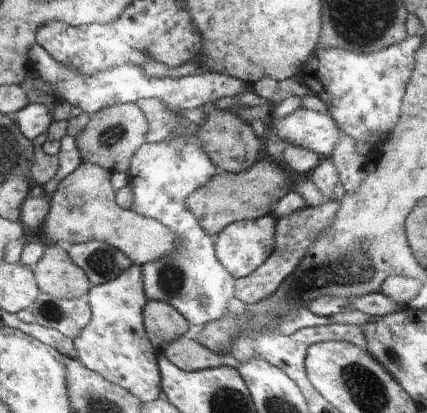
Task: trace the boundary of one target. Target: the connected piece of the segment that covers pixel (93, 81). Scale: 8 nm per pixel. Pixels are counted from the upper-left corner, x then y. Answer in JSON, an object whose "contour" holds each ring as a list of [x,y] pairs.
{"contour":[[[34,43],[29,48],[30,63],[34,63],[34,68],[42,77],[44,83],[48,83],[60,97],[60,101],[66,101],[74,107],[80,107],[82,113],[96,113],[105,107],[116,105],[117,103],[137,102],[142,98],[157,98],[161,103],[166,103],[174,113],[179,113],[181,109],[202,108],[208,103],[214,103],[224,97],[236,97],[243,94],[252,84],[234,77],[228,77],[224,73],[210,72],[204,75],[188,75],[179,79],[156,78],[144,75],[141,67],[136,65],[116,65],[112,69],[100,71],[96,75],[84,75],[72,67],[66,67],[52,59],[47,51],[40,45]]]}

